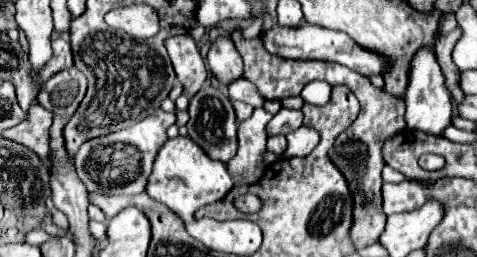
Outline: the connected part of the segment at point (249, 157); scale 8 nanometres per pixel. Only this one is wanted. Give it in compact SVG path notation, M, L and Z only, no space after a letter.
M255 108L253 116L239 124L239 150L233 160L229 160L227 170L229 174L243 174L247 184L253 184L261 172L263 162L261 156L265 152L267 142L267 124L273 118L265 108Z

